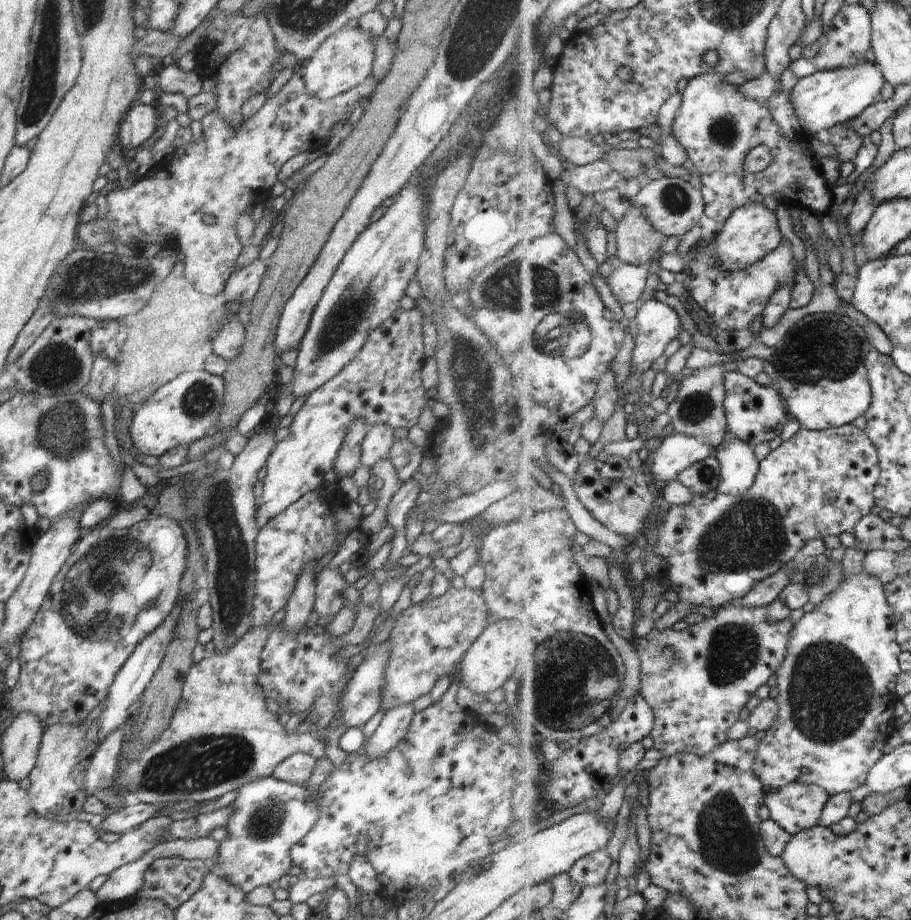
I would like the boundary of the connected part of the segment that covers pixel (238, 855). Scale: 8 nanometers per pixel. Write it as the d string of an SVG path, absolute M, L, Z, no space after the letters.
M272 776L248 782L237 791L238 796L232 802L234 814L225 828L228 836L219 842L220 854L208 867L214 874L220 874L220 878L232 882L232 886L240 886L240 890L250 893L288 874L293 864L290 852L318 822L321 800L318 792L312 794L308 790L307 782L286 784Z

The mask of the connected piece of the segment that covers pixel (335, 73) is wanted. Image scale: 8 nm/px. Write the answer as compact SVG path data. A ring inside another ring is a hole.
M344 27L326 38L311 58L298 67L306 90L320 100L328 101L359 86L373 72L374 46L369 32L360 28Z

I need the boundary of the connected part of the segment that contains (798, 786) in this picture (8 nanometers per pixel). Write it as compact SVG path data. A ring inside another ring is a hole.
M796 782L777 791L767 791L764 800L771 818L794 836L820 825L831 798L822 786Z

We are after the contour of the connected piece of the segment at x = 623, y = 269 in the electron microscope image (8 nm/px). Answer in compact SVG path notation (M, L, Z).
M622 263L614 268L607 283L618 298L618 302L625 307L628 304L638 303L638 300L644 296L648 278L650 278L650 272L646 268Z

